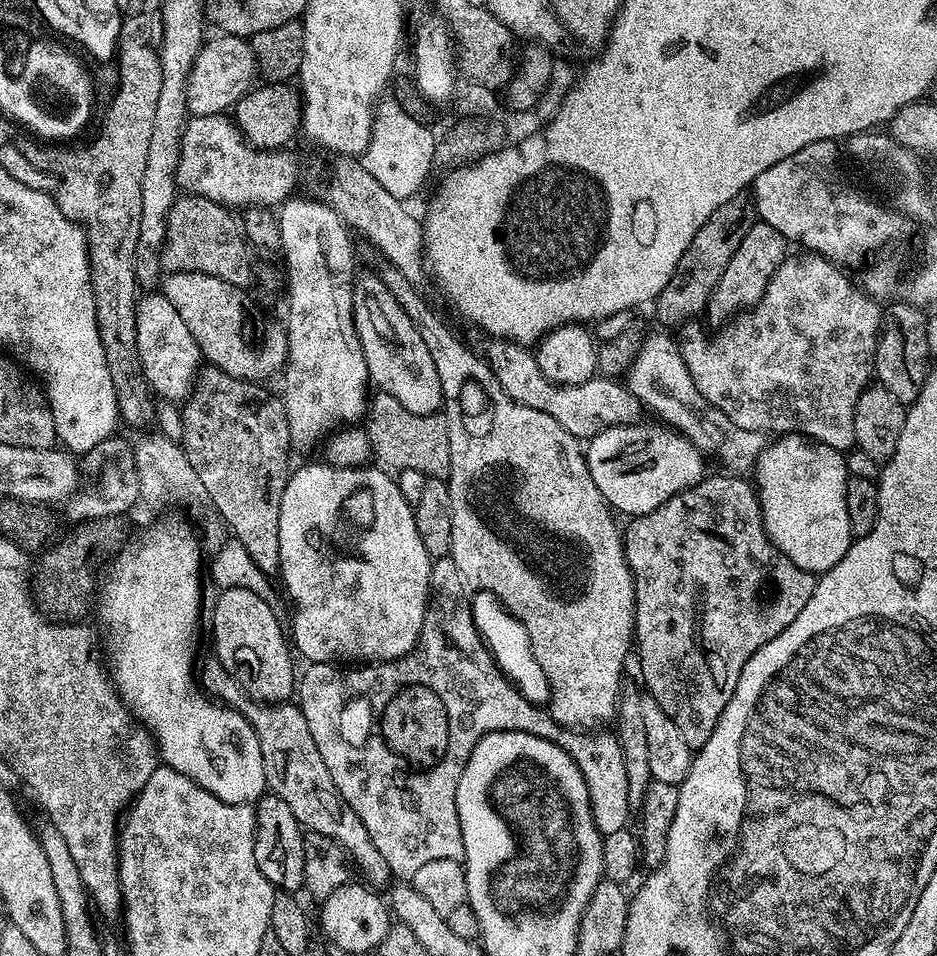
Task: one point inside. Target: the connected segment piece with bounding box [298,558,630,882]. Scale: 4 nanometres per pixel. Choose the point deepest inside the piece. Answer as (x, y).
(395, 735)

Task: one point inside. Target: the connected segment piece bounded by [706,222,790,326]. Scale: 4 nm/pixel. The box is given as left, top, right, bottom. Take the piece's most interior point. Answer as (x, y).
(744, 281)

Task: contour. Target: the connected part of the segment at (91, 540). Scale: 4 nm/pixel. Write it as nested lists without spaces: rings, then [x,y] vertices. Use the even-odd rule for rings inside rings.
[[[124,516],[89,520],[73,527],[76,529],[69,536],[61,535],[55,543],[39,553],[40,565],[34,568],[34,599],[36,607],[45,616],[57,622],[76,622],[83,617],[80,615],[87,608],[89,611],[98,592],[98,577],[106,562],[111,561],[129,543],[126,521]]]

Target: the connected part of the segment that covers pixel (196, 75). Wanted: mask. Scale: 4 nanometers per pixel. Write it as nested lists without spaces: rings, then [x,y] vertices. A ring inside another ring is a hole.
[[[216,34],[200,47],[188,75],[186,102],[192,116],[218,116],[235,109],[257,83],[258,65],[251,43],[242,36]]]

